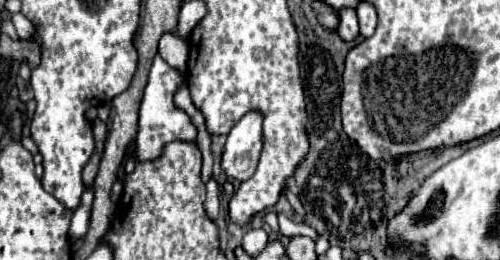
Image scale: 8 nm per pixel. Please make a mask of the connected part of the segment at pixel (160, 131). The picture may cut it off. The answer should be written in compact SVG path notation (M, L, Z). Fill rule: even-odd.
M156 53L152 69L150 69L150 77L148 77L148 85L144 91L144 99L142 99L142 121L140 121L140 131L138 131L138 153L134 157L134 161L144 161L144 159L156 159L160 157L160 149L164 149L164 145L168 141L180 139L180 141L196 141L196 129L192 125L192 121L188 119L188 115L180 109L174 107L174 93L176 89L184 83L184 77L170 67L160 53Z

